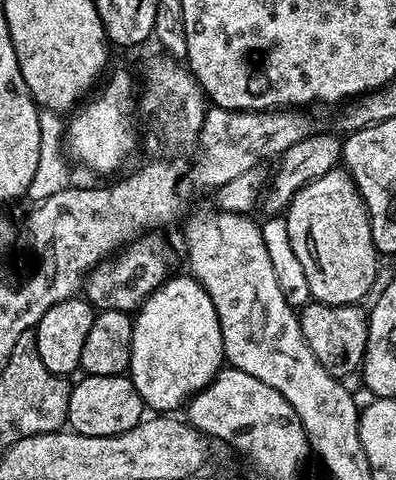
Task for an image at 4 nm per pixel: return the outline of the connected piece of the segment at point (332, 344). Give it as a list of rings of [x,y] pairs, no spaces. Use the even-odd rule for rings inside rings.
[[[310,301],[300,308],[301,332],[307,333],[307,345],[328,375],[346,377],[364,364],[369,317],[366,308],[363,308],[355,303],[331,305],[316,301]]]

